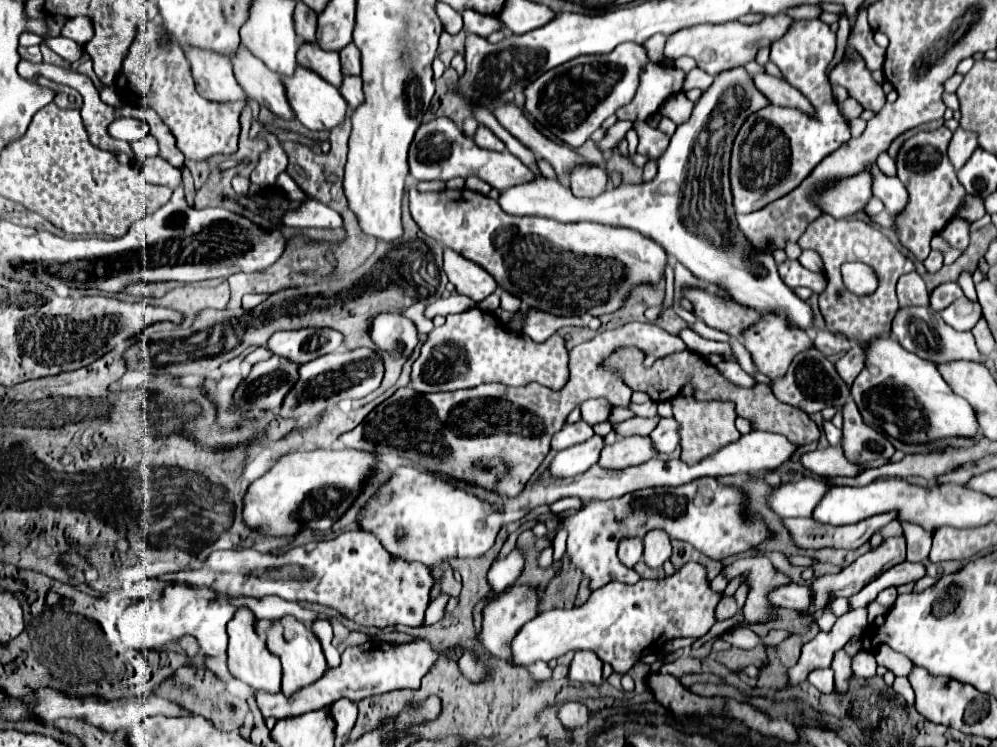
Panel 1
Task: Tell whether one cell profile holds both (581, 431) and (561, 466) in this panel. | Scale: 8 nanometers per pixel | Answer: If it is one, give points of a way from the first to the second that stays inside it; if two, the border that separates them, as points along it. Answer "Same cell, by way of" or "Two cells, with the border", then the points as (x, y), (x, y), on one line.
Two cells, with the border (557, 453), (560, 452), (560, 450), (565, 450), (566, 448), (576, 446), (576, 444), (583, 444), (586, 440), (591, 440), (592, 436), (595, 434)

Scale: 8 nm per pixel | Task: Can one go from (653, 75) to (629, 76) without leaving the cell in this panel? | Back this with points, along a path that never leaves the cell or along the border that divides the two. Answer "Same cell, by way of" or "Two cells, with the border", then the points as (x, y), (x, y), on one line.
Two cells, with the border (616, 115), (620, 108), (632, 103), (640, 85), (641, 73), (651, 63)

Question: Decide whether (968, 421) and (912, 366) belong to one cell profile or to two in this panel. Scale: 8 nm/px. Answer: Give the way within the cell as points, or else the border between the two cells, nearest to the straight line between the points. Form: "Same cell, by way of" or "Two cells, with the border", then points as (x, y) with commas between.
Same cell, by way of (912, 375)

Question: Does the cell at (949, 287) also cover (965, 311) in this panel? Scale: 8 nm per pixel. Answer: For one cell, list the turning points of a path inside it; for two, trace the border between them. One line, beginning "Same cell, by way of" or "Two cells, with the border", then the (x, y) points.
Two cells, with the border (936, 311), (947, 308), (950, 304), (953, 304), (958, 298), (961, 298), (964, 295)

